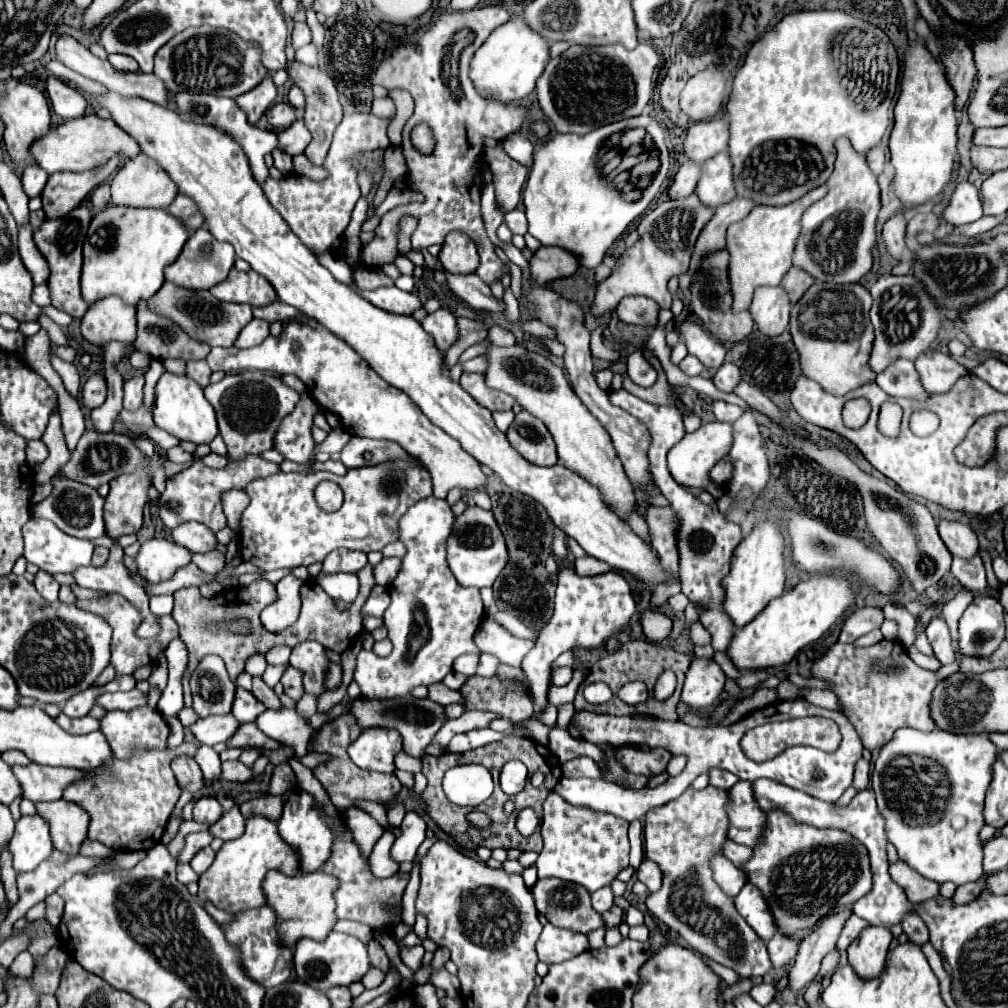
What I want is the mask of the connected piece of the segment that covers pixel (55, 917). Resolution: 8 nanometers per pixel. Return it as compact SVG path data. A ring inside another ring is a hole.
M53 893L45 899L45 904L46 921L56 929L56 927L58 927L58 923L60 923L62 919L62 899L60 899L56 893Z

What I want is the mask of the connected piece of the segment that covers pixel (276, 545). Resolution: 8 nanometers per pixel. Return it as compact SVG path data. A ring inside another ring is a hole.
M396 459L372 467L350 469L346 475L328 471L312 475L276 473L254 479L244 493L250 497L250 505L240 519L240 557L262 571L276 571L322 563L334 549L354 549L362 553L380 551L384 545L398 539L398 517L416 501L432 495L432 479L422 465ZM322 481L334 481L344 491L344 503L336 513L316 507L314 489Z

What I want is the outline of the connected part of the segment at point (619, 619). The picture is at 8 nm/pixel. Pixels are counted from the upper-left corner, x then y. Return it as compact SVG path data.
M570 567L558 569L558 587L556 587L556 599L554 599L554 615L552 619L542 627L540 637L536 639L536 647L524 657L522 671L530 683L530 691L534 693L534 721L540 721L540 715L544 713L544 707L548 703L546 693L550 687L548 669L552 661L568 651L568 649L598 649L606 645L608 639L620 635L632 615L636 613L636 601L632 597L632 589L628 581L618 573L606 573L606 575L594 575L594 577L580 577Z

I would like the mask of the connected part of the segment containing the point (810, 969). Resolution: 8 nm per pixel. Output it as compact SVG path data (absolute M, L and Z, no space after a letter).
M850 907L832 913L826 921L820 921L818 929L814 929L814 933L810 933L800 943L796 961L788 973L788 987L792 989L792 993L800 993L802 989L806 989L806 985L814 981L822 957L836 947L838 935L850 915L852 915Z

